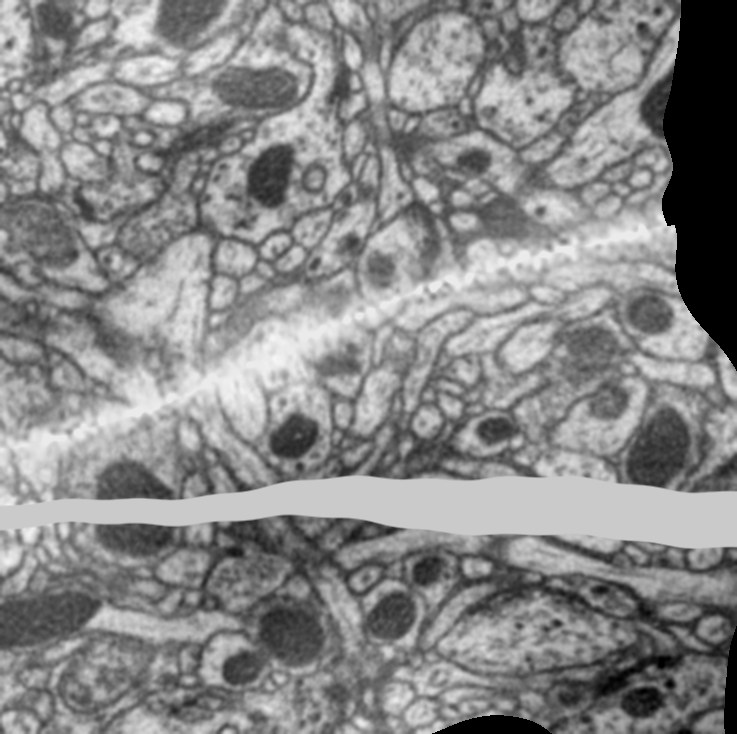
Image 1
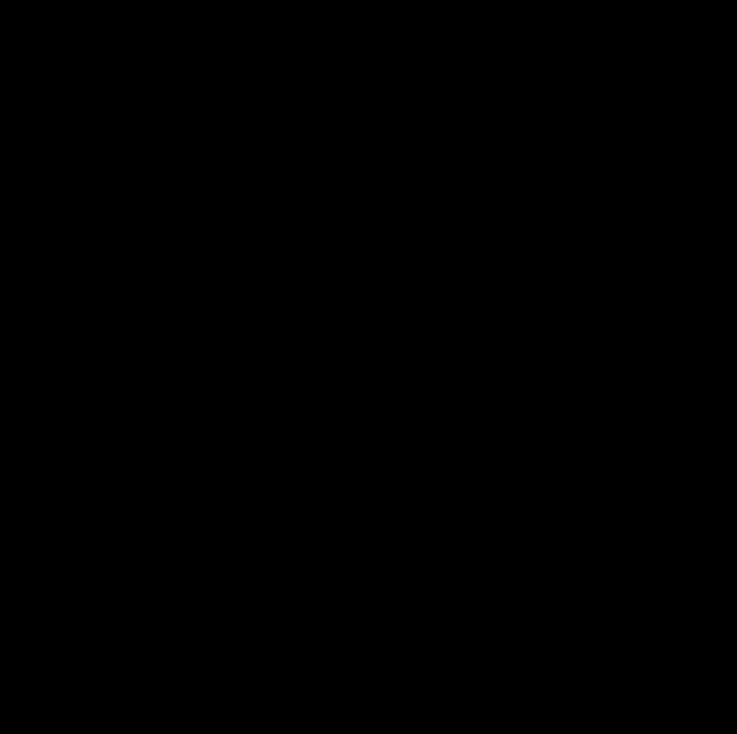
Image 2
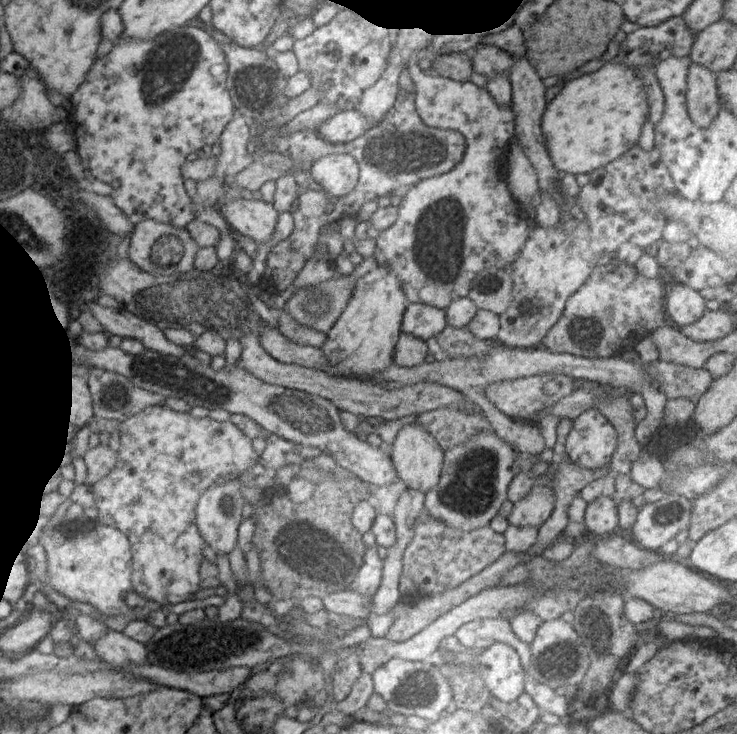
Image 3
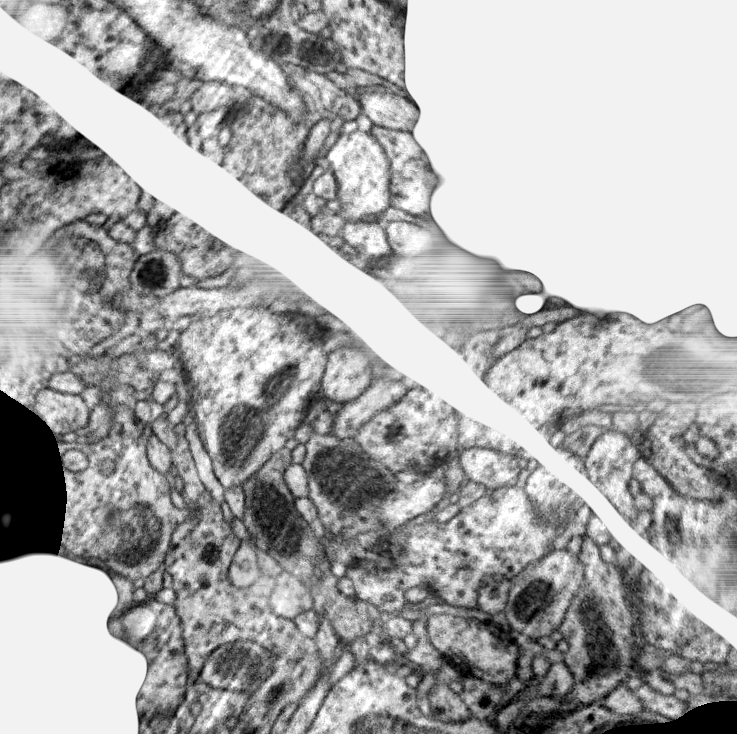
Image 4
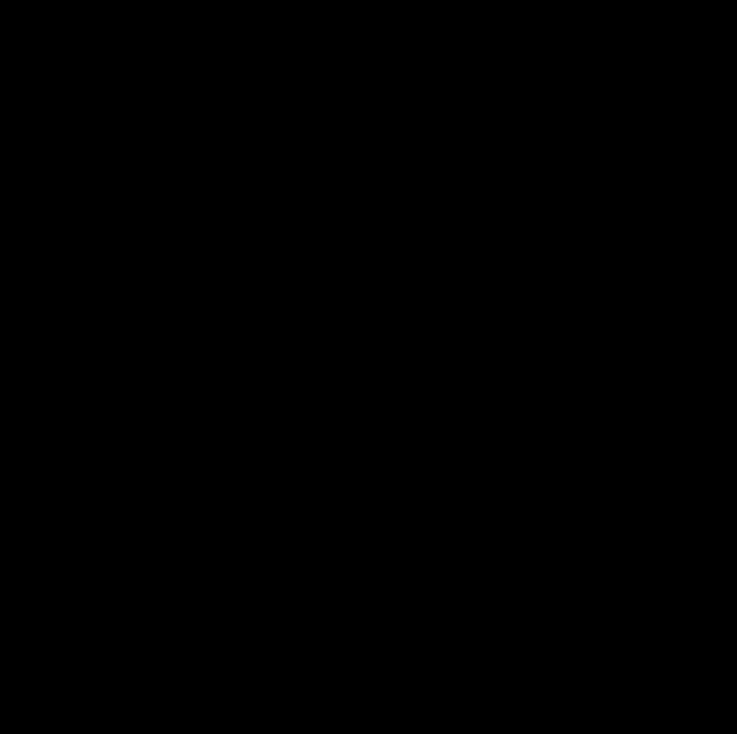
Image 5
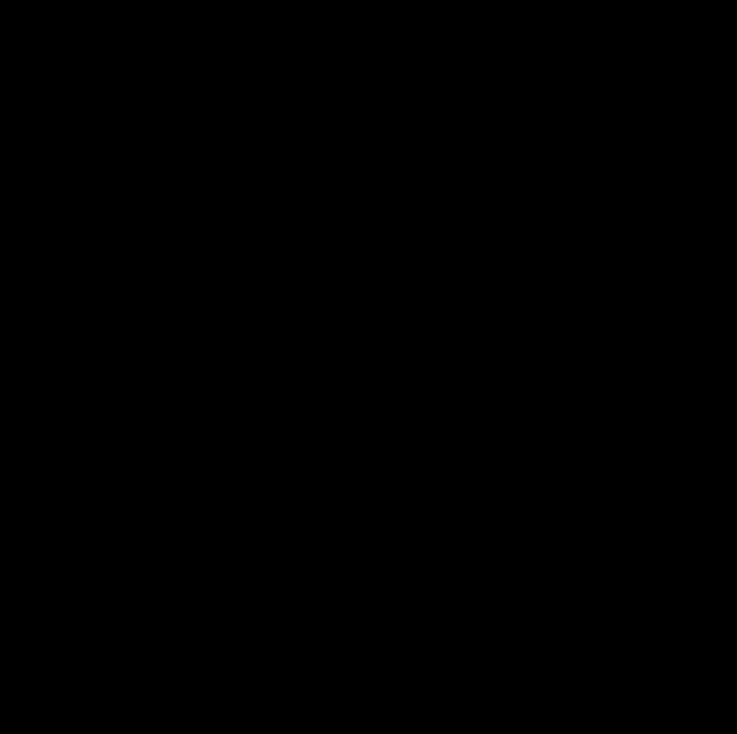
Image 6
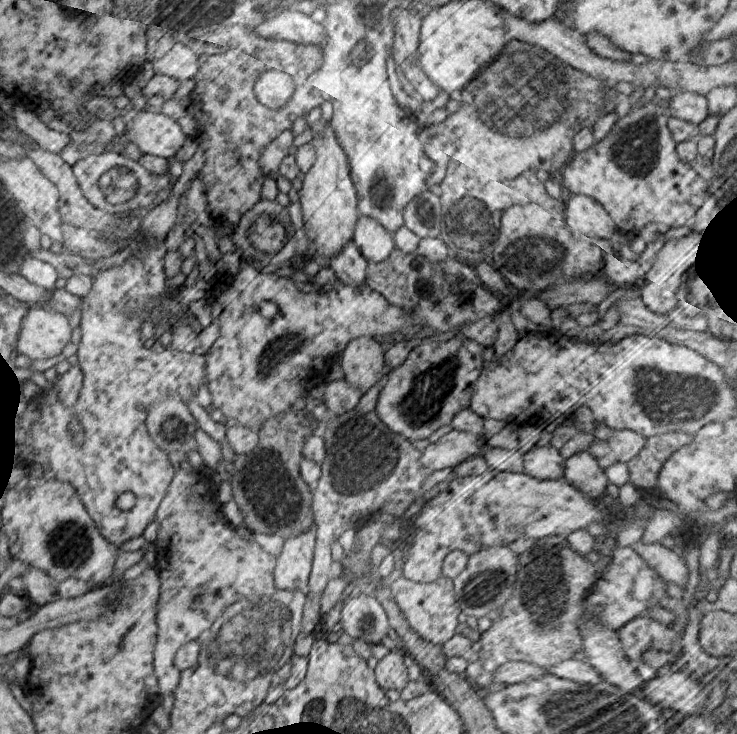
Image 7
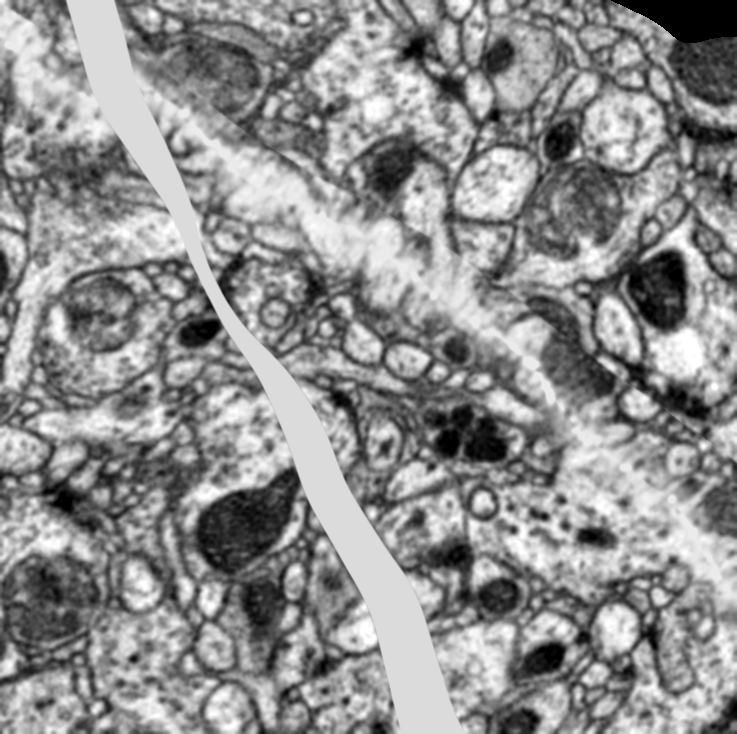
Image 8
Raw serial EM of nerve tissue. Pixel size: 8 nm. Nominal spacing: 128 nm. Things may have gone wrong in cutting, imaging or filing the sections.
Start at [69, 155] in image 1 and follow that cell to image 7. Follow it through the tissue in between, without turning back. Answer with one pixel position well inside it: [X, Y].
[159, 135]

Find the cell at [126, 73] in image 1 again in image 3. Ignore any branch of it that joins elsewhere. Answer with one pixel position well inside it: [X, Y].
[342, 127]

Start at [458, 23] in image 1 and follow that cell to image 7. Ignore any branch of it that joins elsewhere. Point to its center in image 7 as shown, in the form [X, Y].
[453, 42]

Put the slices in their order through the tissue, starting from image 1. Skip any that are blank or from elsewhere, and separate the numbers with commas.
1, 3, 7, 4, 8

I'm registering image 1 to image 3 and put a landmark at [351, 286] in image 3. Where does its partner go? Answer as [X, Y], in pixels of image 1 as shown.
[173, 217]

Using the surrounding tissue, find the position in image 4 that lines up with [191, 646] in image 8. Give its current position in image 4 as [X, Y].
[240, 554]

